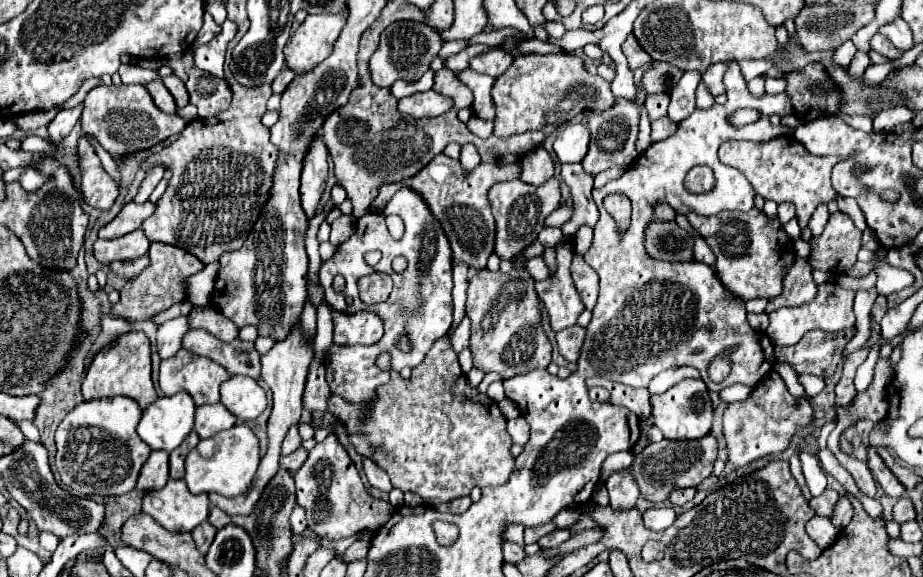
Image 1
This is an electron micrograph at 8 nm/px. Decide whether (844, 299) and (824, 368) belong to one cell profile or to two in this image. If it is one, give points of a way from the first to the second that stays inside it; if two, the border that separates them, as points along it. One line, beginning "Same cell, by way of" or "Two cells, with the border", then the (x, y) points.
Two cells, with the border (775, 346), (795, 345), (810, 331), (820, 330), (831, 333), (855, 328)

